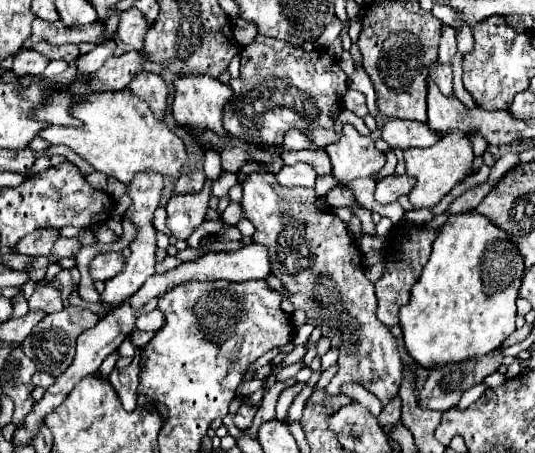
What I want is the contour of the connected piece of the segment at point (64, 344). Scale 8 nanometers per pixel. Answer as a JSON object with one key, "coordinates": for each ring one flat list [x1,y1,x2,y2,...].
{"coordinates":[[68,305,68,307,64,307,58,313,46,315,36,325,36,329,32,329,32,333,22,343,24,353,34,361,38,371,44,371,44,373,50,373,50,375,58,377,58,375,62,375,70,367,70,363,74,359,74,349,76,349,78,335,84,333,86,329,94,327,96,323,98,323,98,317,92,311,82,309,78,305]]}

